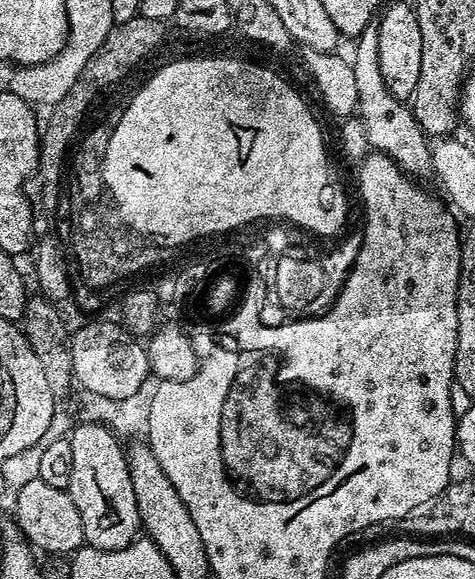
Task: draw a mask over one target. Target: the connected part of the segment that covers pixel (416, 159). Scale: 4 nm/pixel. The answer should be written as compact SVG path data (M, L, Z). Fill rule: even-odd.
M372 21L355 41L356 52L352 55L352 68L358 91L356 114L368 132L371 149L390 157L404 172L414 178L430 176L432 172L429 141L412 116L411 109L390 94L378 70L378 22Z

